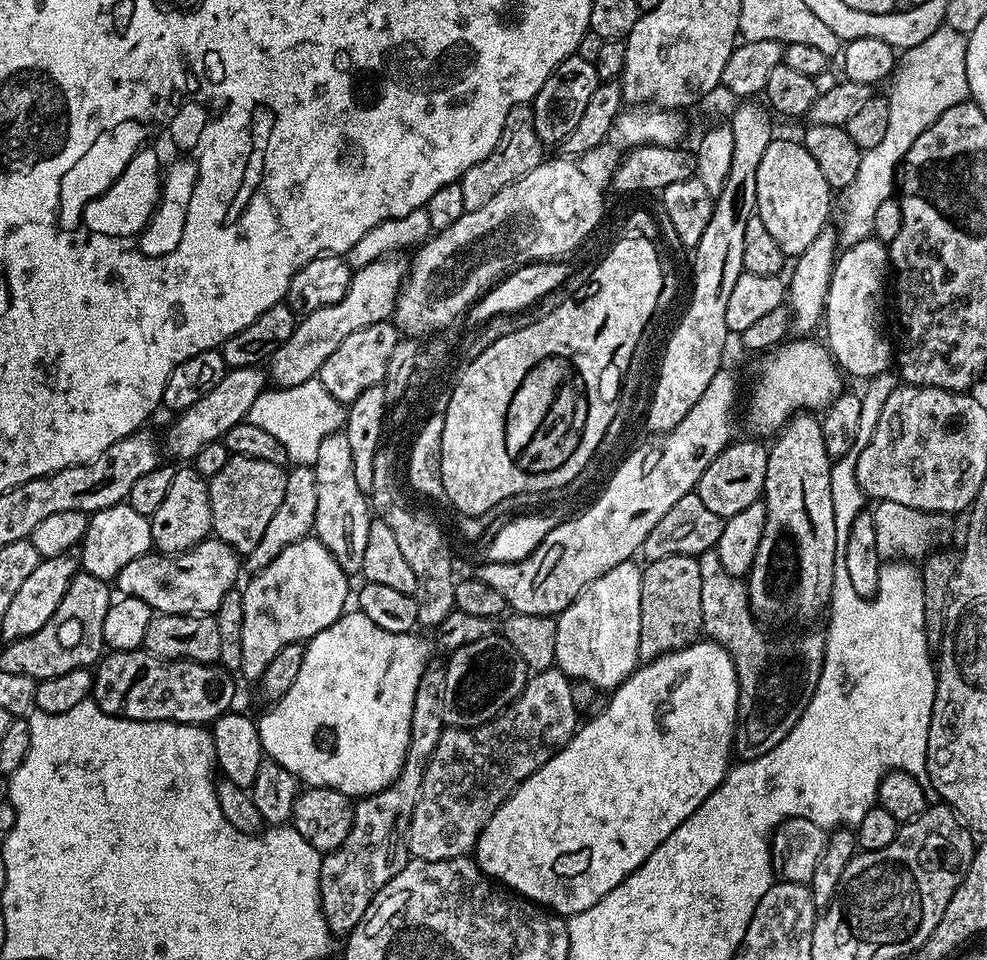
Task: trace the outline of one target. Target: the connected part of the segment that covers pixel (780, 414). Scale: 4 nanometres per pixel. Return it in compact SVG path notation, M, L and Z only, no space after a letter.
M789 339L763 357L765 360L760 364L760 373L752 384L752 397L748 400L748 428L752 431L749 433L760 438L771 437L793 416L805 410L816 410L812 408L824 410L845 391L845 377L828 351L827 343L820 341L819 344L814 339Z

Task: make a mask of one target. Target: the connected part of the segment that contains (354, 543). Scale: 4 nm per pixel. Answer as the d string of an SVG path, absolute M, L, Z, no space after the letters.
M342 430L322 438L314 471L318 482L318 514L314 536L326 546L342 571L347 574L359 573L362 554L366 554L366 534L370 534L370 522L374 516L370 511L369 497L354 478L354 458L350 458L350 442Z

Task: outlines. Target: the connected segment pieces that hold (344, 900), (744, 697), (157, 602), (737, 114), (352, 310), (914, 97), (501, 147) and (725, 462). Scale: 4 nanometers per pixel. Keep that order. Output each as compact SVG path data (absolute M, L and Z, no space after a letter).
M436 662L429 663L414 694L410 742L398 778L394 778L390 786L355 801L346 842L320 861L320 905L333 937L348 937L354 926L362 922L362 914L366 914L366 906L370 906L378 890L382 890L382 886L386 886L398 870L408 865L408 827L418 794L422 794L422 774L426 774L430 754L434 754L434 746L438 746L438 738L442 738L446 727L442 718L442 698L445 694L446 674L443 667L439 663L436 665Z
M715 550L703 552L698 558L702 574L702 629L703 635L715 644L721 644L730 654L734 662L734 670L738 678L738 710L736 711L736 738L734 752L740 760L753 760L778 746L786 734L802 718L810 698L814 698L814 690L820 684L820 675L824 665L825 633L808 632L805 636L771 636L763 632L761 621L752 613L748 601L748 585L741 577L726 574L722 562L718 562Z
M209 538L195 544L190 550L177 552L175 554L165 554L155 550L147 552L142 558L134 558L134 562L128 563L126 567L117 574L114 581L114 588L120 596L130 598L142 598L146 606L150 606L156 614L215 614L218 606L222 606L222 598L237 587L236 579L242 572L242 560L235 550L226 542Z
M744 98L732 112L730 127L734 134L734 155L730 161L730 174L722 190L714 198L710 223L694 250L692 260L692 297L684 317L676 324L672 337L667 337L658 360L654 387L647 401L649 433L670 431L693 409L698 398L706 391L710 380L722 368L720 359L728 344L730 333L726 326L726 305L734 290L734 282L745 272L742 250L746 235L746 222L756 215L758 198L758 165L766 146L774 138L773 113L767 103L756 98Z
M392 254L387 258L372 261L364 268L357 268L352 274L352 284L346 294L338 302L330 306L322 306L297 323L294 334L274 350L267 361L266 376L275 387L289 388L313 379L319 373L322 362L354 334L354 330L362 330L362 326L374 326L374 322L389 319L395 313L396 299L404 285L406 264Z
M941 26L930 34L918 46L907 49L902 56L902 67L895 73L891 81L892 89L886 92L886 99L890 106L890 118L886 134L878 141L878 146L870 146L863 149L858 162L858 178L850 182L850 186L842 189L844 196L844 213L840 216L838 223L839 243L847 246L857 244L863 240L869 239L873 235L874 214L877 213L878 206L887 199L894 196L894 189L898 184L898 169L904 162L904 155L914 146L914 141L922 135L922 130L930 130L950 106L958 106L969 99L968 83L966 82L966 46L968 45L968 36L963 32L954 30L947 26Z
M531 103L514 106L510 114L506 114L498 146L494 146L494 150L490 150L490 154L486 154L482 162L470 166L470 170L466 170L466 174L458 181L462 186L466 212L486 206L486 202L490 202L490 198L497 196L504 187L510 186L510 182L518 182L518 178L530 174L530 170L534 170L534 166L538 166L545 159L546 145L538 138Z
M756 438L737 439L720 452L718 458L706 468L696 491L702 502L714 514L728 519L746 510L751 503L763 499L766 482L766 465L769 461L767 445Z

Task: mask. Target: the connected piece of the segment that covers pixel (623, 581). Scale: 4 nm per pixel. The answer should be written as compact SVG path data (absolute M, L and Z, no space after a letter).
M627 560L590 582L576 595L574 603L555 617L558 639L554 646L555 667L573 681L585 680L596 688L615 690L641 663L638 642L642 626L642 568Z

